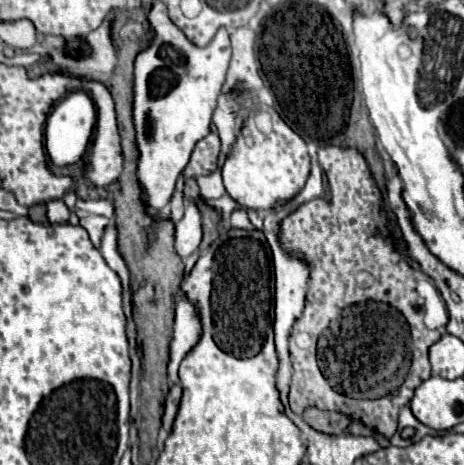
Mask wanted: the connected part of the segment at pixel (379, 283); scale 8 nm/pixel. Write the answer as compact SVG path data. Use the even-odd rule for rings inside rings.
M324 146L324 148L318 150L318 160L320 160L320 166L324 168L324 172L326 172L326 176L328 176L328 182L330 182L330 202L326 202L324 198L316 198L316 200L310 200L310 202L306 202L306 204L302 204L296 212L292 212L288 218L282 220L282 230L280 230L282 244L284 244L288 250L294 250L298 256L302 256L304 260L308 260L308 262L312 264L310 288L308 288L308 296L306 296L306 308L304 308L302 318L294 324L294 330L292 330L292 336L290 336L290 354L292 354L292 362L294 362L294 376L292 376L292 386L290 386L290 406L292 406L292 410L294 410L296 414L302 414L302 412L304 412L306 408L310 408L310 406L320 408L320 410L336 410L336 412L342 412L342 414L350 416L352 420L360 420L362 424L374 428L374 430L380 432L382 436L392 438L392 436L396 434L396 428L398 428L398 412L400 412L400 408L402 408L404 404L408 404L408 402L412 400L412 396L414 396L414 390L416 390L426 378L432 376L432 372L430 372L430 362L428 362L428 348L442 336L440 330L428 330L428 328L424 326L424 322L422 322L422 318L424 318L424 300L416 294L416 284L418 284L420 280L432 280L432 278L424 276L424 272L420 272L420 270L414 270L414 268L406 262L406 258L400 254L400 250L396 248L394 238L392 238L392 234L390 234L390 222L388 222L388 216L386 216L386 212L384 212L382 192L378 190L378 186L376 186L376 182L374 182L374 178L372 178L372 174L370 174L370 168L368 168L368 164L366 164L366 160L364 160L364 156L362 156L356 148ZM362 270L364 270L364 272L370 272L370 274L374 276L374 282L372 282L370 288L358 288L358 284L356 284L356 274L362 272ZM342 302L354 302L354 304L352 304L352 306L346 306L346 308L342 310L340 318L334 318L334 320L330 322L330 326L324 330L324 318L328 318L328 308L342 308ZM408 324L410 324L410 328L412 328L412 340L410 340ZM322 330L324 330L324 338L318 340L318 334L320 334ZM316 340L318 340L318 358L324 362L324 364L320 364L320 368L322 368L322 372L324 372L326 378L322 376L322 372L320 372L320 368L318 368L318 362L316 362Z

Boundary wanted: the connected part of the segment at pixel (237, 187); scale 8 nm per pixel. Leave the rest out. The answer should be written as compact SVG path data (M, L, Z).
M272 110L272 132L268 136L256 128L252 118L248 118L232 146L222 168L222 178L228 194L242 206L252 210L268 210L290 202L310 172L310 156L306 142Z

